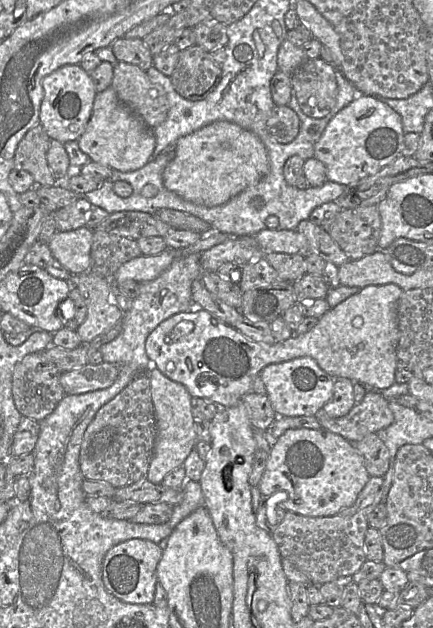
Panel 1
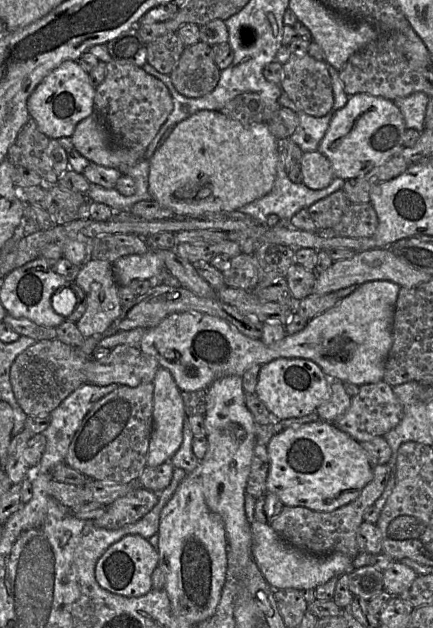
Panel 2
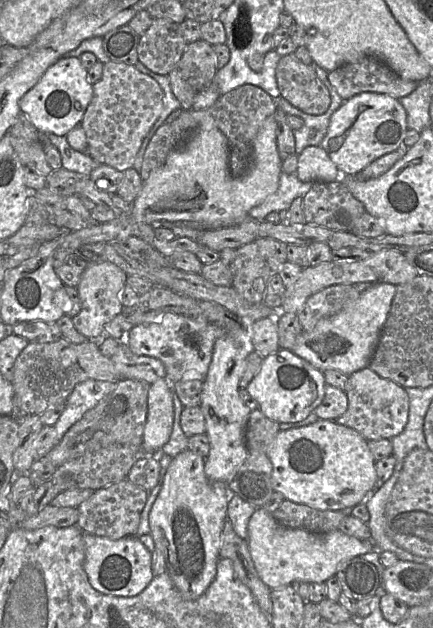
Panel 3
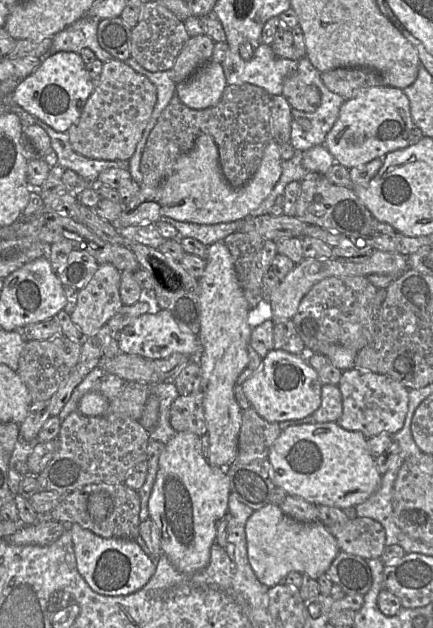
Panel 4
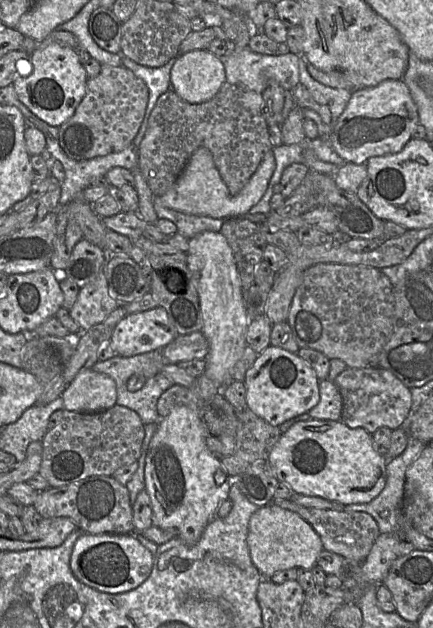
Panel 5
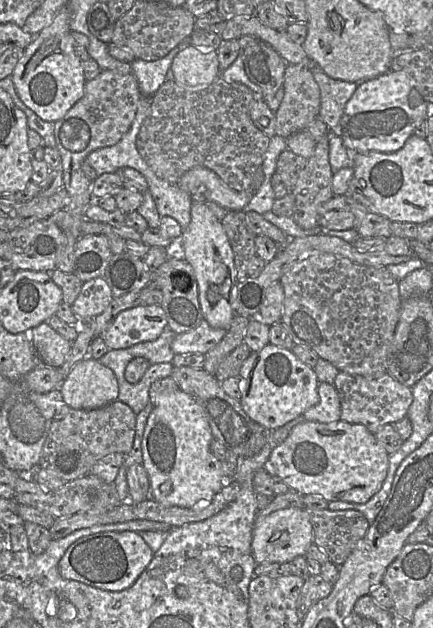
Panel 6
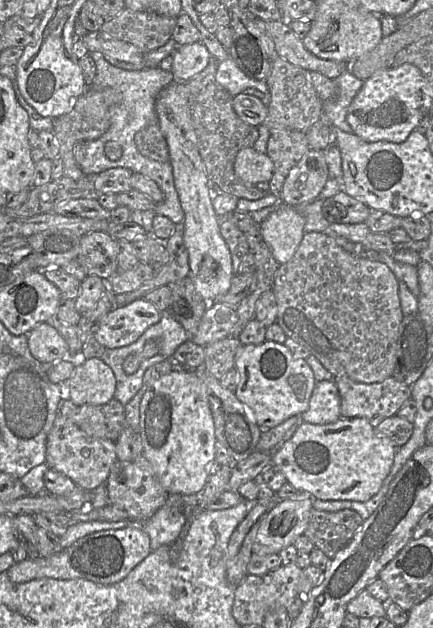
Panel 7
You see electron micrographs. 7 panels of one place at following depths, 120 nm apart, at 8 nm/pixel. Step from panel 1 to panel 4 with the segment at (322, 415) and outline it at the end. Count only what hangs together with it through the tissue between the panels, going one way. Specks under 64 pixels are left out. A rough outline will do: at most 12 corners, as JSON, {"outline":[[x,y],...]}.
{"outline":[[352,368],[337,423],[367,438],[404,425],[409,389]]}

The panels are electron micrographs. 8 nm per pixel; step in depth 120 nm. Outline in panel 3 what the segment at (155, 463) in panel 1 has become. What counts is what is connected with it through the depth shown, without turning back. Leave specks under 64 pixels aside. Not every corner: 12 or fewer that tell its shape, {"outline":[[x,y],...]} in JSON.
{"outline":[[172,384],[150,385],[142,449],[162,449],[173,429]]}

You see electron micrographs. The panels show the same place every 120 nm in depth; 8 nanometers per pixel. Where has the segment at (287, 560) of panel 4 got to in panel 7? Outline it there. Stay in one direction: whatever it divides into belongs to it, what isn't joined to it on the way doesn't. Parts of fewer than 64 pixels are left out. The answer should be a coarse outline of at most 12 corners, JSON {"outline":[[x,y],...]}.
{"outline":[[284,499],[261,522],[253,553],[266,555],[304,534],[313,500]]}

